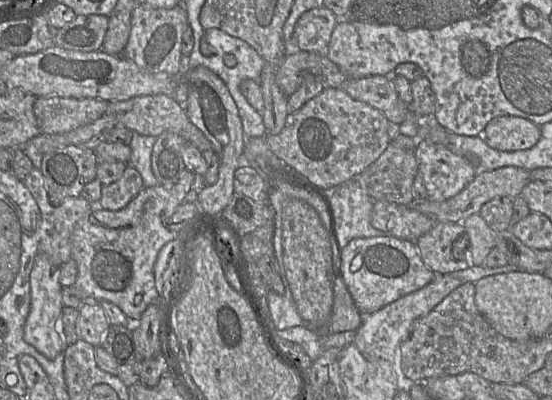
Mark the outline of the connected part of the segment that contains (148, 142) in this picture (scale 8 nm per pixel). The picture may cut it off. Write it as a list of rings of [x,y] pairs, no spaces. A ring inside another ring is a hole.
[[[133,131],[129,165],[140,173],[144,187],[153,187],[158,184],[152,170],[152,152],[156,139],[157,137],[141,135]]]

